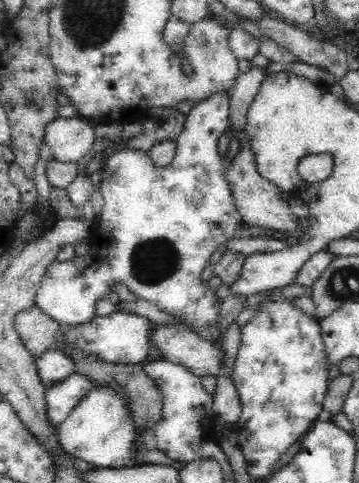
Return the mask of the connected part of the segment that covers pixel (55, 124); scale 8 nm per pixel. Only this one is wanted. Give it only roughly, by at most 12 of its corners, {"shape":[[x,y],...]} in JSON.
{"shape":[[58,117],[44,142],[58,162],[76,163],[91,153],[94,124]]}

